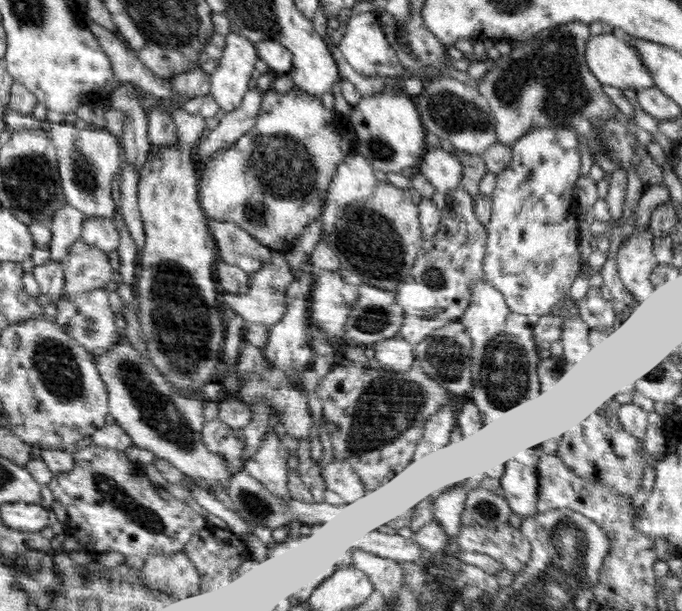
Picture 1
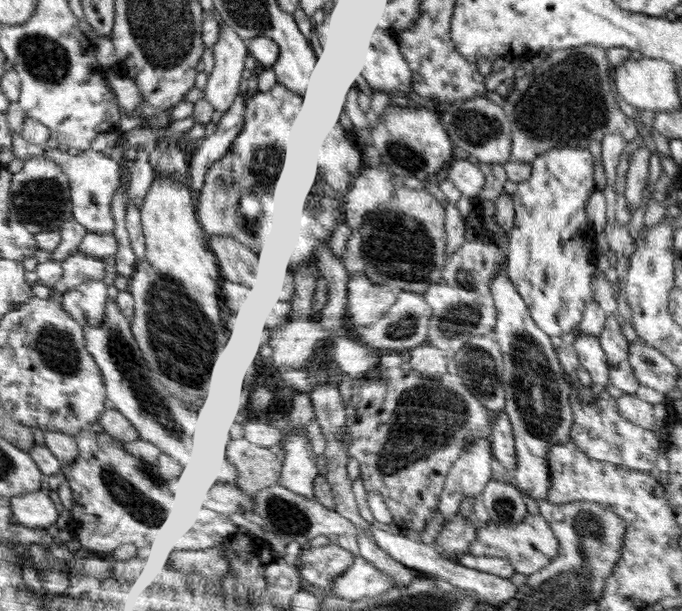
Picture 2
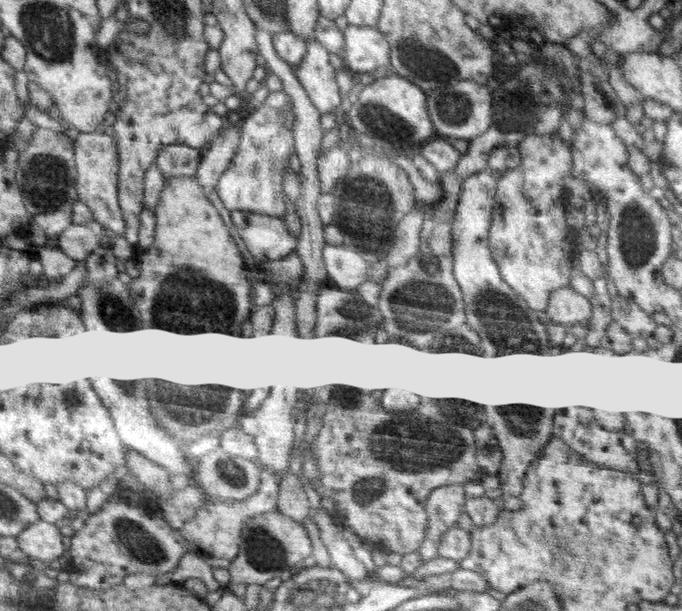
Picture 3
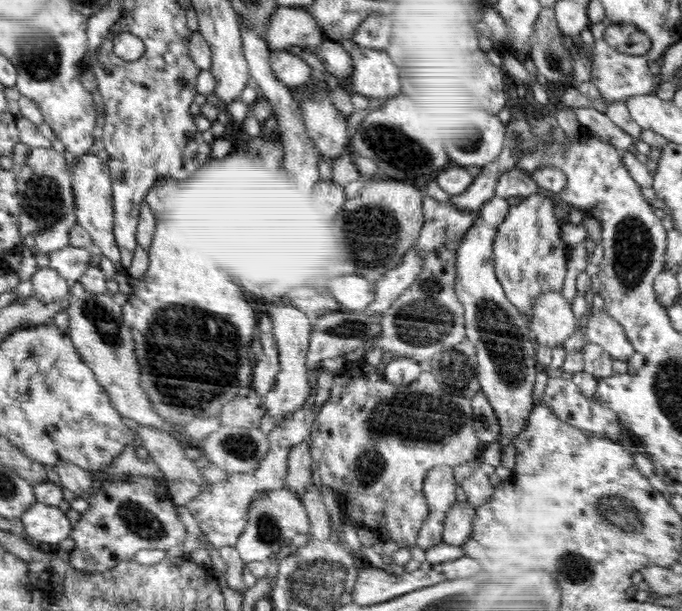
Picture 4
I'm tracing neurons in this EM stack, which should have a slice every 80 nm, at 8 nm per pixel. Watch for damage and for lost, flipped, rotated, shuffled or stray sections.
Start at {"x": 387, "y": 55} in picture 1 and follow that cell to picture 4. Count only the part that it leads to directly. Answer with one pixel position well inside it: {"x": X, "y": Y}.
{"x": 375, "y": 74}

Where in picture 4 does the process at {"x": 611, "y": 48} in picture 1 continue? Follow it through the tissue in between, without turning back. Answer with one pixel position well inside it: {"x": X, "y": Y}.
{"x": 654, "y": 114}

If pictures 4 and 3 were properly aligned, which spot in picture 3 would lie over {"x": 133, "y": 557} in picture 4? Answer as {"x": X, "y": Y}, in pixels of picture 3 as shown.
{"x": 127, "y": 575}

